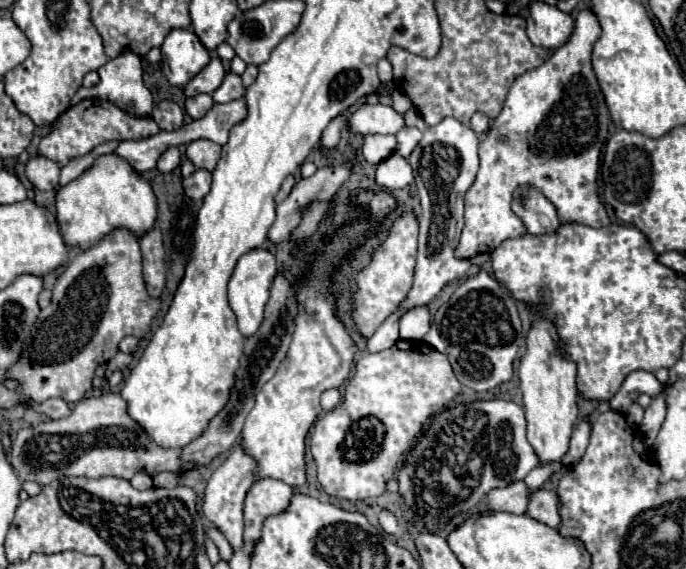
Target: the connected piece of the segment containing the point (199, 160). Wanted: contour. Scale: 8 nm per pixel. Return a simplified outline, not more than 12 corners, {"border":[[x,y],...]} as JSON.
{"border":[[193,140],[187,158],[195,168],[213,170],[221,146],[211,140]]}

